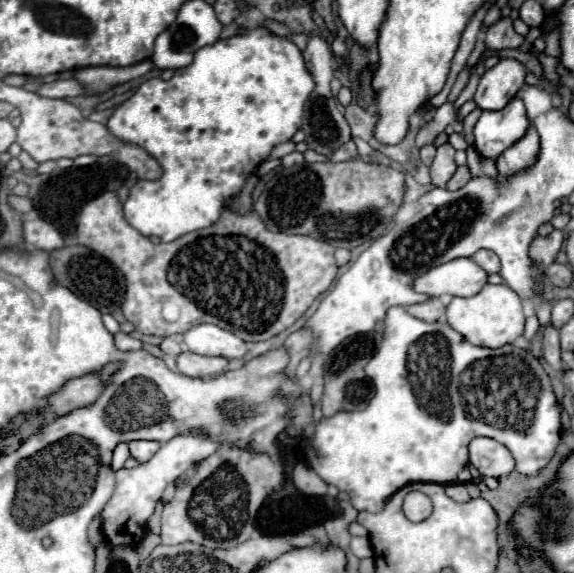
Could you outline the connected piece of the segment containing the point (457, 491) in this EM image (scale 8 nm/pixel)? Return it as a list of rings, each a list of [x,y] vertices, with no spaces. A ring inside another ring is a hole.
[[[450,483],[450,485],[446,485],[444,489],[446,489],[446,495],[452,497],[454,501],[468,501],[468,499],[470,499],[464,483]]]

